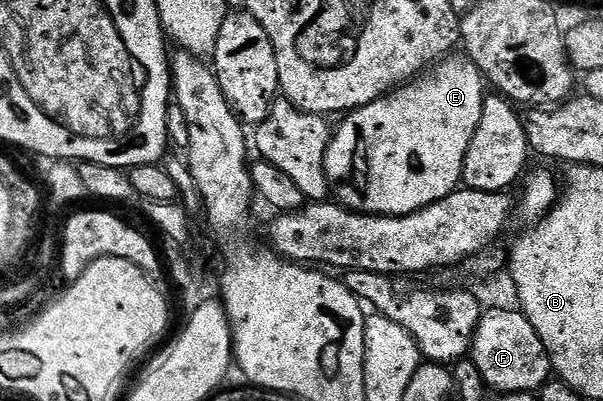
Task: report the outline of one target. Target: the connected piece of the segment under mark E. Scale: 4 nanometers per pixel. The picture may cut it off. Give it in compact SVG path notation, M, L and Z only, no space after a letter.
M446 57L421 72L412 81L392 90L380 99L369 103L365 107L358 107L356 111L348 112L341 123L341 128L332 132L329 148L325 154L325 176L329 182L332 198L342 207L351 211L361 212L362 215L410 215L443 197L458 190L463 173L463 161L467 157L467 149L471 145L471 137L475 137L475 129L479 129L479 117L483 117L483 105L487 94L487 83L481 70L467 57L453 59Z

